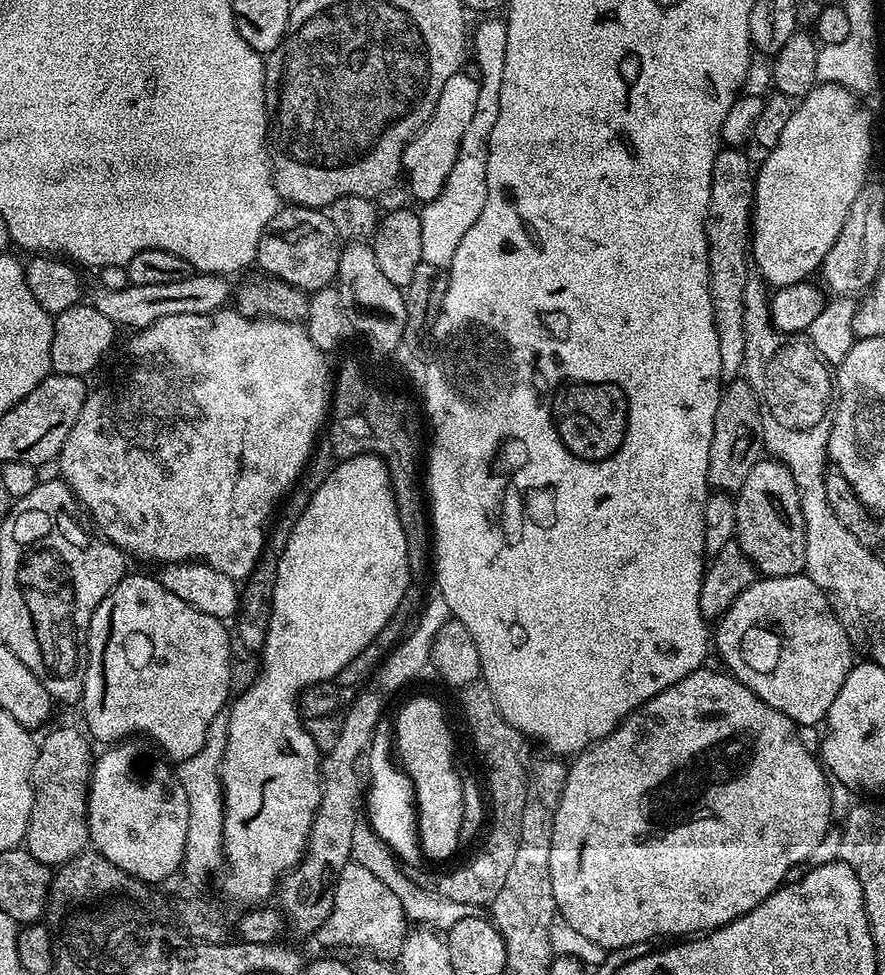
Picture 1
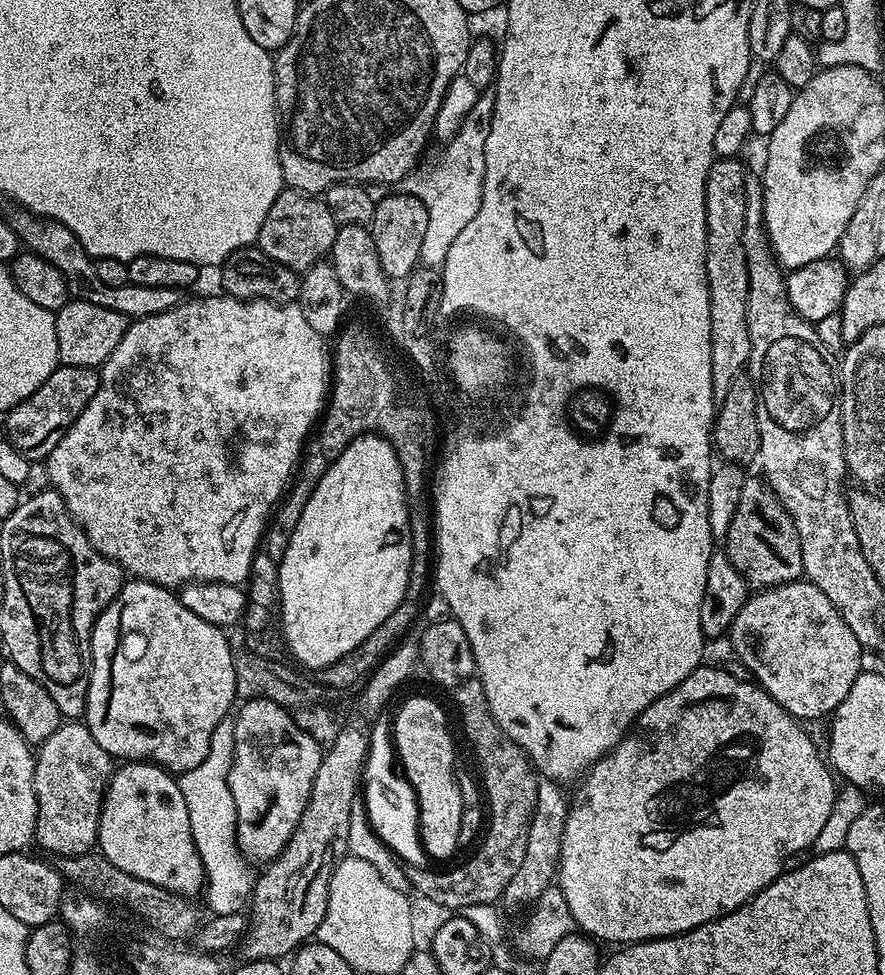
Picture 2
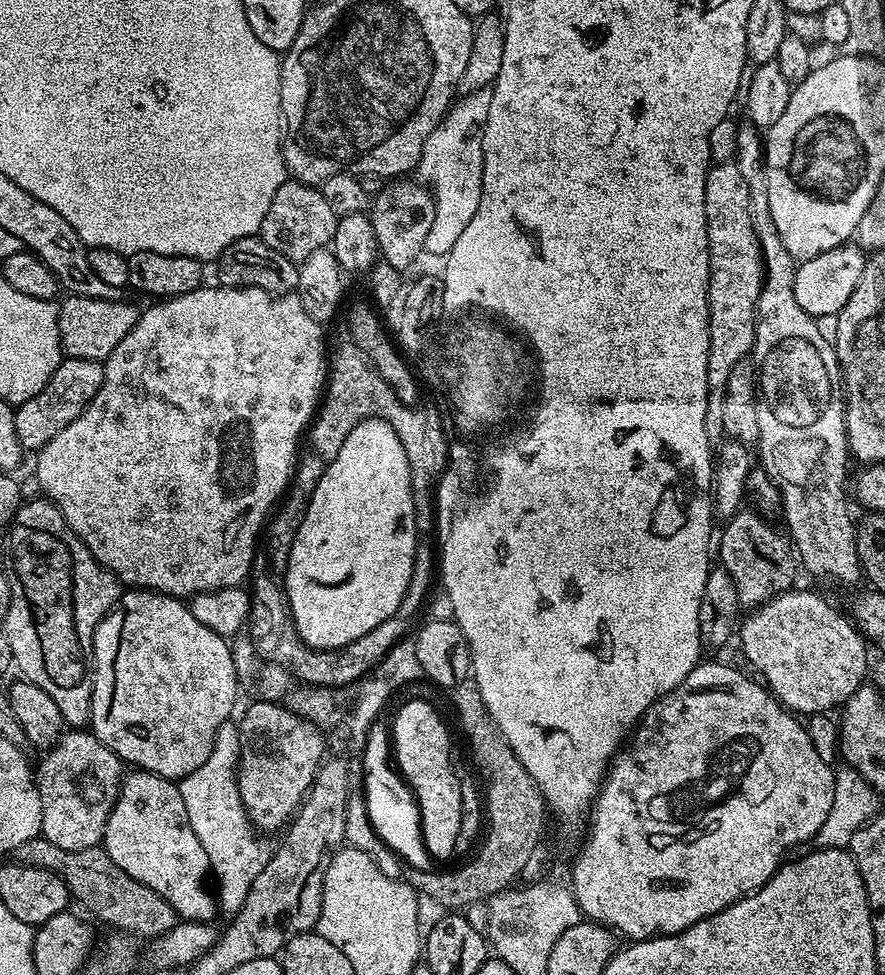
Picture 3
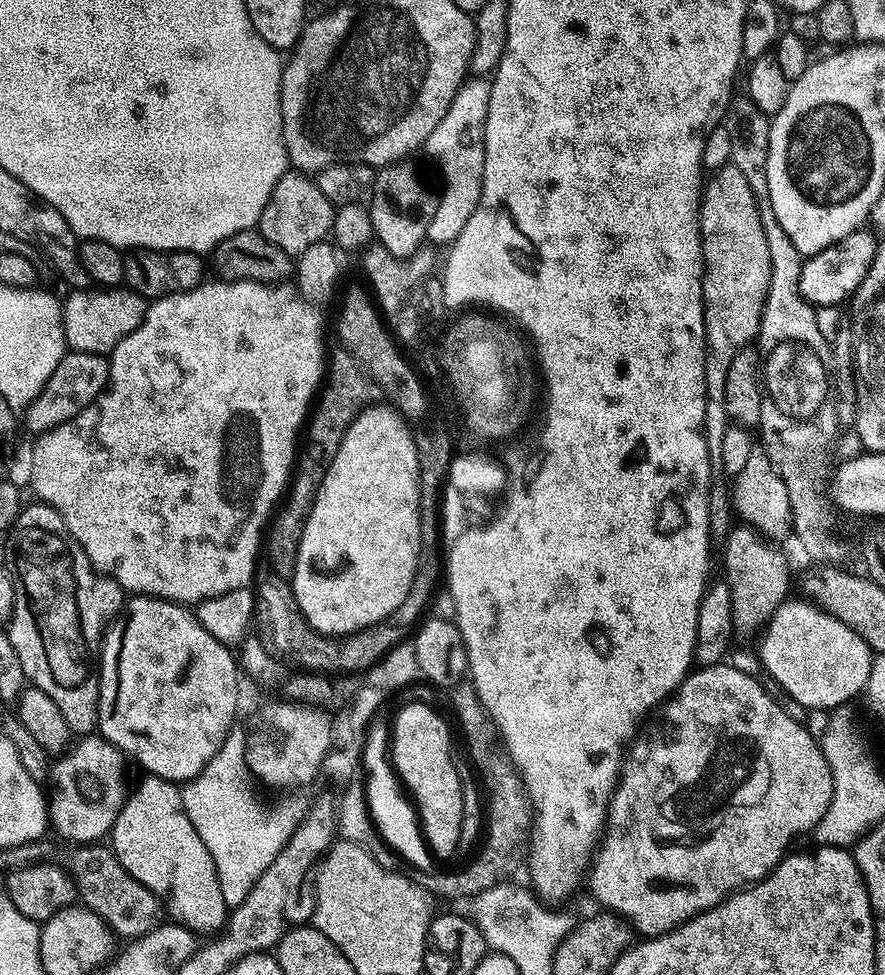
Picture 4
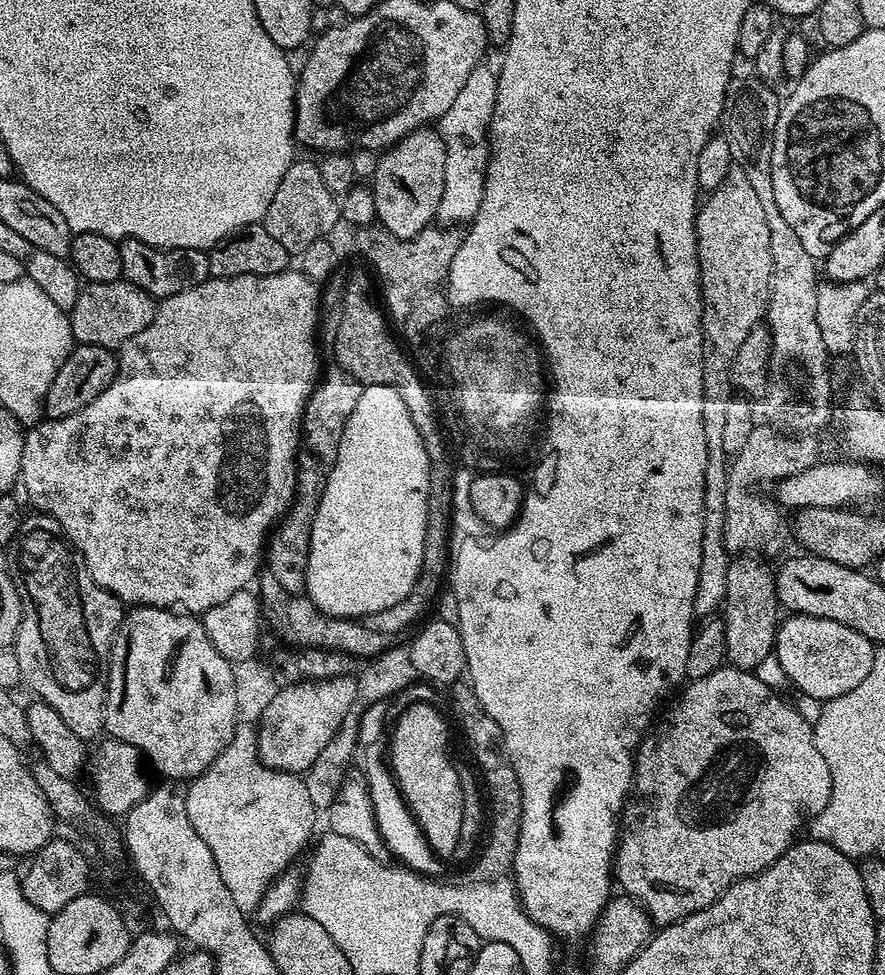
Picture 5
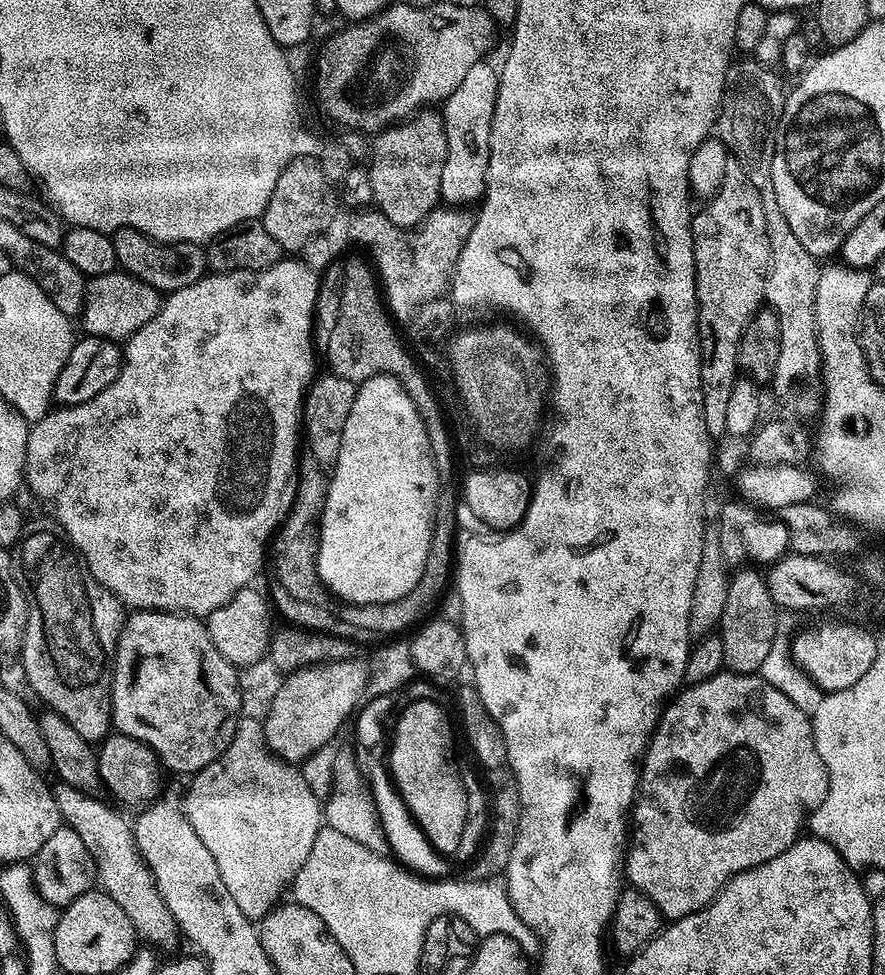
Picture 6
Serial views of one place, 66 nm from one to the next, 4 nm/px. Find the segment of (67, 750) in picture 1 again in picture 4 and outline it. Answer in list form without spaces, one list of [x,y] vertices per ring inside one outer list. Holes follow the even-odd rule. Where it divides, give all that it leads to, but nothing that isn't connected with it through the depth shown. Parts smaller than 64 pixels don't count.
[[[99,734],[85,735],[77,739],[75,744],[71,751],[57,759],[61,759],[57,764],[55,761],[51,765],[52,792],[50,788],[48,819],[51,831],[56,831],[62,839],[72,839],[76,846],[91,845],[103,841],[111,833],[128,798],[130,783],[128,784],[128,776],[124,773],[126,757],[119,748],[115,748]]]

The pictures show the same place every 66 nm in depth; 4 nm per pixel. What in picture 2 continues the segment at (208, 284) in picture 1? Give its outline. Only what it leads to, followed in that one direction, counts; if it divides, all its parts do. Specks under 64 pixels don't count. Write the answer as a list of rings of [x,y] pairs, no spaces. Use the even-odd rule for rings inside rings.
[[[16,210],[10,216],[12,231],[16,233],[19,243],[27,251],[36,252],[46,262],[58,266],[62,276],[68,283],[68,294],[71,299],[82,302],[94,302],[94,306],[106,306],[106,310],[116,310],[118,314],[128,317],[129,321],[141,320],[154,314],[162,314],[171,308],[177,308],[182,303],[182,292],[179,288],[164,286],[138,286],[137,284],[123,284],[121,288],[106,286],[102,278],[98,278],[96,260],[89,256],[87,250],[74,238],[74,234],[64,224],[56,220],[45,220],[33,216],[27,210]]]

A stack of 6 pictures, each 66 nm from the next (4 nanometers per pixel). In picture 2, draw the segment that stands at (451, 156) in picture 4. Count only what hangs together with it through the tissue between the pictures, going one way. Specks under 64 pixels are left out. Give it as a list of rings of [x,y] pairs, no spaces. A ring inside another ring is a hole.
[[[481,91],[461,128],[443,145],[444,153],[437,158],[436,164],[411,171],[402,181],[403,191],[418,197],[426,206],[428,217],[426,235],[422,237],[421,265],[443,265],[446,254],[450,254],[450,246],[454,246],[458,234],[462,234],[462,230],[466,230],[466,225],[474,219],[474,214],[478,214],[478,206],[482,206],[486,178],[486,137],[490,134],[495,101],[491,91]]]

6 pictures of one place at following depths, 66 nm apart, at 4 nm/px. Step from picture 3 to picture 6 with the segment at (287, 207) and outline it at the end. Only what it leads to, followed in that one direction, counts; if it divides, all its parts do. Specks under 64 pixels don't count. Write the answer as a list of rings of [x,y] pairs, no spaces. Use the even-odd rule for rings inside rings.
[[[315,155],[294,158],[290,166],[282,170],[282,178],[274,182],[274,190],[270,194],[270,202],[264,211],[262,223],[270,234],[270,238],[274,238],[274,242],[278,242],[285,253],[299,253],[306,246],[306,242],[310,242],[310,238],[318,235],[337,215],[336,198],[338,202],[338,196],[332,193],[332,188],[333,185],[326,178],[326,174],[322,174],[322,166]]]

